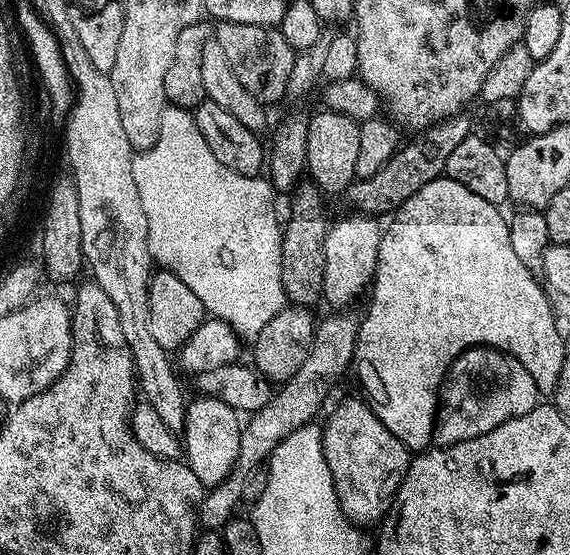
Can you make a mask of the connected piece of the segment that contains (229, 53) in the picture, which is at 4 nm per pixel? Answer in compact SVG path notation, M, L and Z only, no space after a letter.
M218 21L212 37L220 43L232 71L236 71L236 79L240 79L240 83L244 83L244 87L252 91L257 101L271 103L270 101L283 100L286 97L286 88L288 79L292 75L296 50L284 39L281 28L235 21Z

